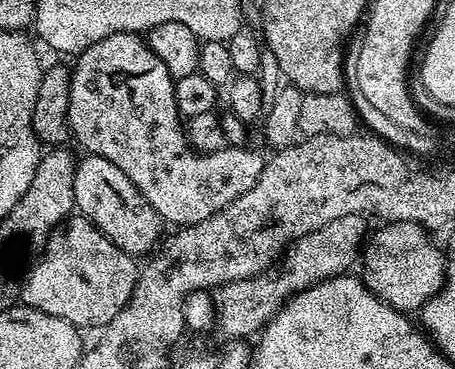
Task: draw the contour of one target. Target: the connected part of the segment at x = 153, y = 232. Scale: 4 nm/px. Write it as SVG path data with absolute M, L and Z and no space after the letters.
M85 153L83 157L77 161L74 172L76 210L93 222L115 246L122 248L122 252L141 256L155 251L162 238L159 212L148 203L146 196L142 196L142 192L138 192L138 188L134 188L134 180L130 180L122 168L97 154Z

